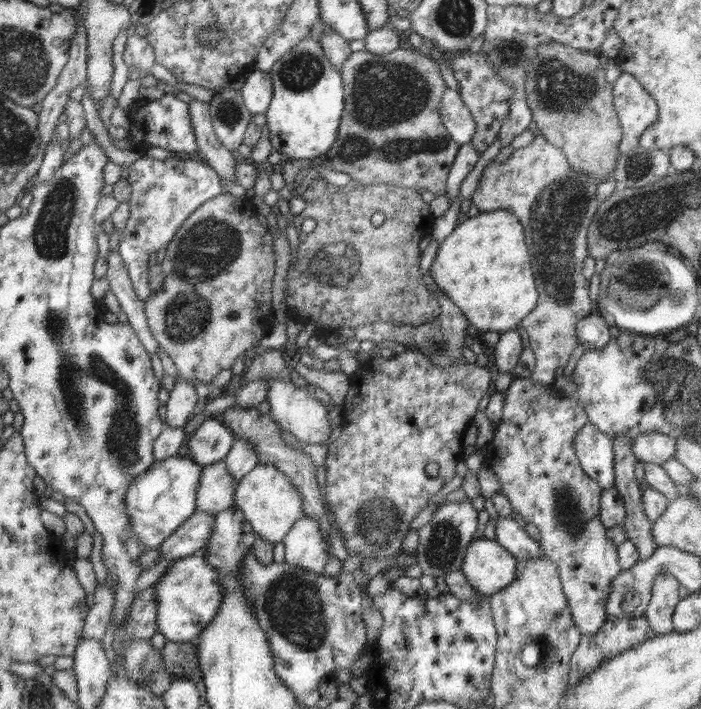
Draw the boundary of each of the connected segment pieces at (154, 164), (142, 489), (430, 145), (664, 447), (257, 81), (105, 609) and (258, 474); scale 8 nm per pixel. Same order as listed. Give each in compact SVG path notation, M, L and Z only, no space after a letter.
M172 155L166 160L154 160L144 156L128 168L127 181L132 189L128 200L130 216L120 233L118 252L128 269L128 276L138 299L145 302L153 293L148 284L150 254L166 248L190 213L209 198L214 198L224 191L218 173L204 161L196 162L178 155Z
M178 454L154 461L145 473L139 474L126 491L126 513L141 546L146 551L158 549L198 508L198 488L203 466L188 456Z
M398 48L389 54L376 55L366 50L352 52L341 69L344 82L344 110L334 146L311 164L326 165L330 170L349 174L363 185L380 183L445 194L449 170L461 146L452 140L440 118L441 98L446 92L439 65L424 51Z
M642 433L633 440L633 453L643 462L656 463L675 458L675 439L664 433Z
M254 69L254 72L245 79L246 82L240 91L245 107L253 116L265 114L274 92L269 72Z
M98 585L95 589L94 605L89 608L85 618L82 640L96 640L101 643L115 605L115 592L107 585Z
M258 464L243 476L234 491L234 506L242 510L252 531L264 541L283 542L290 528L304 516L302 495L293 482L275 466Z

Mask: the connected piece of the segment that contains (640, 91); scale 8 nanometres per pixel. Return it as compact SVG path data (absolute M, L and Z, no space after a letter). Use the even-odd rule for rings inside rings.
M626 73L613 84L613 94L614 108L622 127L622 154L639 147L642 132L658 120L658 105L638 80Z

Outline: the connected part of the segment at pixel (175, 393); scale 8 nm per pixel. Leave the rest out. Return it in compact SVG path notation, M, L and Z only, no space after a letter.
M176 380L172 391L169 392L169 400L165 404L167 426L184 427L192 418L198 398L194 384L186 380Z

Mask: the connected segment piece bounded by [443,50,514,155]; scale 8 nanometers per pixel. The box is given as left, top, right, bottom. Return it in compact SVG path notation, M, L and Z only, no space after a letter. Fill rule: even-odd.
M470 50L445 54L446 56L443 62L446 62L448 64L447 66L454 71L454 78L460 84L460 98L462 98L465 105L470 109L472 118L476 123L476 132L470 139L470 143L482 155L499 138L502 123L506 120L510 112L514 90L510 88L510 84L500 82L494 76L496 75L496 70L486 60L486 54L482 54L481 51L478 54L472 54Z

